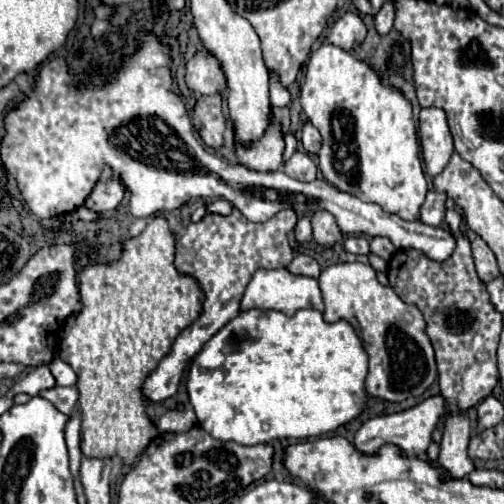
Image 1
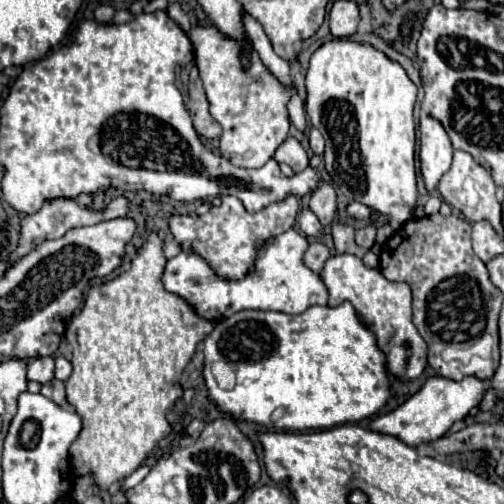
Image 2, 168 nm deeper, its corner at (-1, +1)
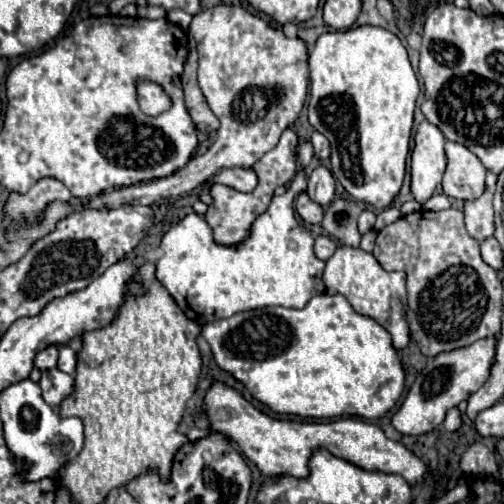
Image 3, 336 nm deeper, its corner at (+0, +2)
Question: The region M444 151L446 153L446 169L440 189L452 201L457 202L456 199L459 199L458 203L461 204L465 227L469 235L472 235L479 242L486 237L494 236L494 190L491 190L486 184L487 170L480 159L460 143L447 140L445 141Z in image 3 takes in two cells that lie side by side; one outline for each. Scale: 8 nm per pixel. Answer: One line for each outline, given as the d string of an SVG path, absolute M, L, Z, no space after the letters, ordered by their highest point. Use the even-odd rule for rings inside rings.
M445 141L446 169L440 189L448 198L458 203L477 199L487 187L487 170L472 151L455 143Z
M488 186L477 199L461 203L465 227L469 235L481 242L486 237L494 236L493 192Z

